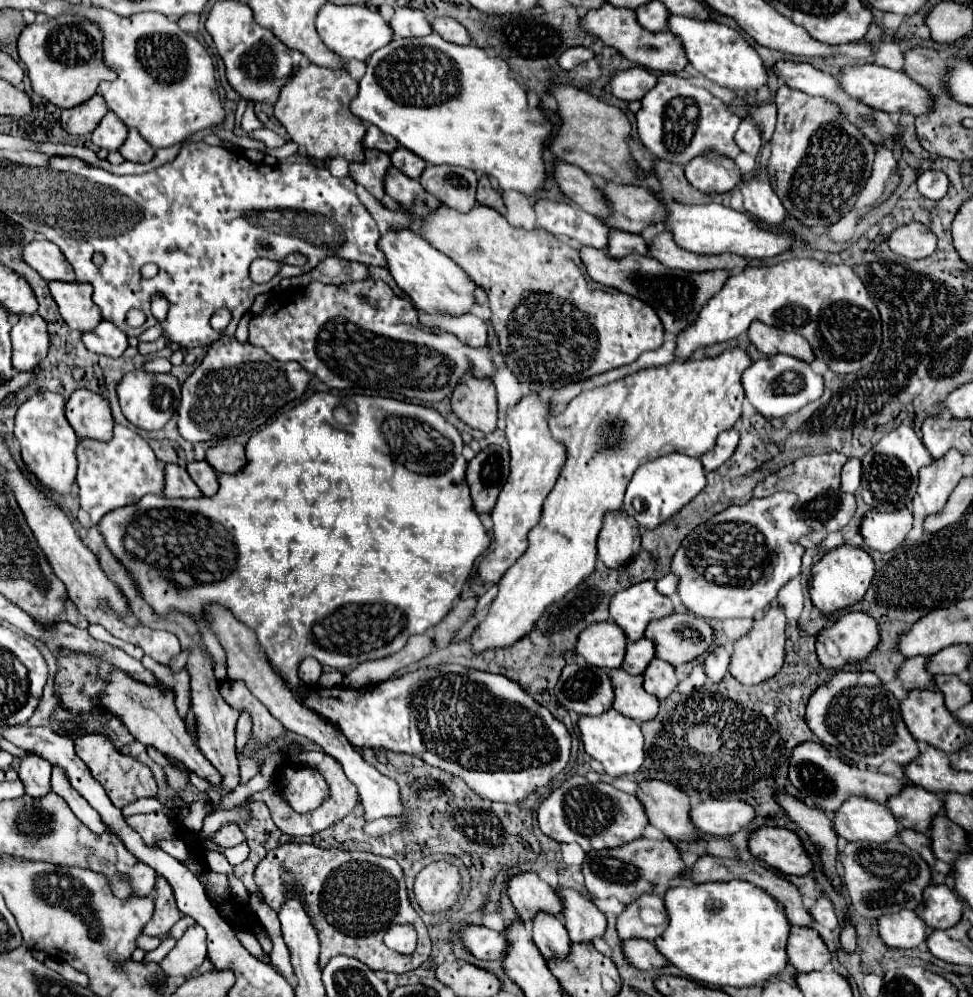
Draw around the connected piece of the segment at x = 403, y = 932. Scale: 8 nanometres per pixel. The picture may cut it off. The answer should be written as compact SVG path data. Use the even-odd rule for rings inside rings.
M397 925L385 933L385 945L395 949L395 951L413 953L415 943L417 943L417 935L415 935L415 929L411 925Z

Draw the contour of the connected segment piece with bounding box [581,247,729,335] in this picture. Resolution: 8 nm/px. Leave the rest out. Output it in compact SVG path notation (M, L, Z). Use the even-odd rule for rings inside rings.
M581 247L581 259L587 265L587 273L593 281L607 285L607 287L615 287L621 293L633 295L633 297L649 303L661 317L665 331L669 331L673 335L679 335L691 323L695 323L697 315L701 313L701 309L705 307L709 297L719 293L729 277L729 271L721 271L721 269L705 271L705 273L669 269L669 267L661 265L657 259L653 259L649 255L637 255L637 253L627 255L623 259L611 259L607 253L597 251L593 247L591 249Z

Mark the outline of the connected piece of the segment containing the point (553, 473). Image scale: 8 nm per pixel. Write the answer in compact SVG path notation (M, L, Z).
M529 393L507 411L505 435L511 447L511 475L503 485L495 507L491 509L493 519L493 545L479 563L479 579L483 583L497 583L503 573L517 561L527 549L527 531L537 525L541 517L541 505L547 493L553 489L557 475L565 461L565 449L557 443L547 427L549 405L543 403L535 393Z

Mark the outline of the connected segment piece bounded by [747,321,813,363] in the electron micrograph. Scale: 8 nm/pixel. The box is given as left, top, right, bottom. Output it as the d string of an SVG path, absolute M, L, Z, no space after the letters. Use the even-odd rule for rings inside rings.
M753 321L751 327L747 329L747 335L755 343L755 347L765 355L787 353L797 359L805 359L807 363L813 361L813 351L809 347L809 343L805 343L805 339L797 333L787 333L773 325Z

